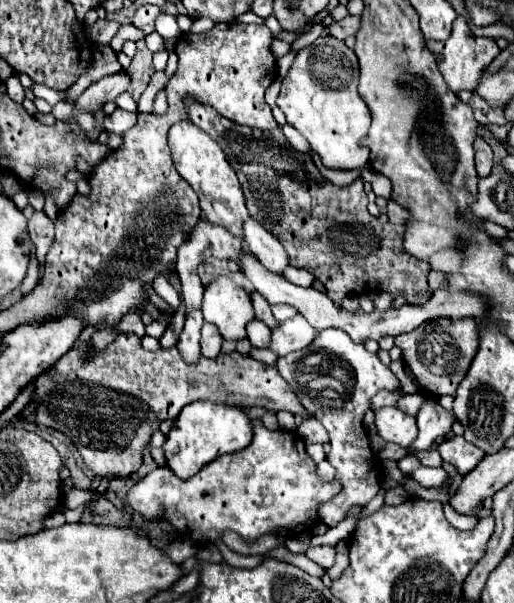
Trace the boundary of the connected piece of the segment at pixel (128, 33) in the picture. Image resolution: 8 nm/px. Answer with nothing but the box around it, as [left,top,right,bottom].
[113,24,145,52]

